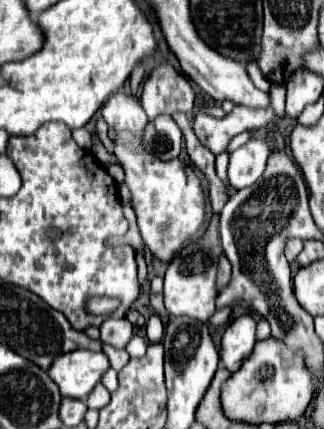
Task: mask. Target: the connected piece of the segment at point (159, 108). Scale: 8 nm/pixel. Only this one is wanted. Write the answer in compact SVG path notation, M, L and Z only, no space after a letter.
M162 63L148 73L140 101L148 119L152 121L162 113L190 113L194 107L194 91L180 71L176 71L168 63Z

